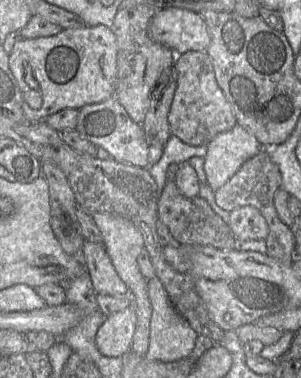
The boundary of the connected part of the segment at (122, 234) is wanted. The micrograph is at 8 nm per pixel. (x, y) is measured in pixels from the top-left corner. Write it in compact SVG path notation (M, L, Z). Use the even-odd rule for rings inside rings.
M98 212L94 213L92 218L101 232L103 245L115 270L128 287L136 311L136 327L131 351L139 355L146 355L150 346L152 306L148 295L148 281L142 275L137 261L138 256L145 249L143 235L131 220L118 214Z

